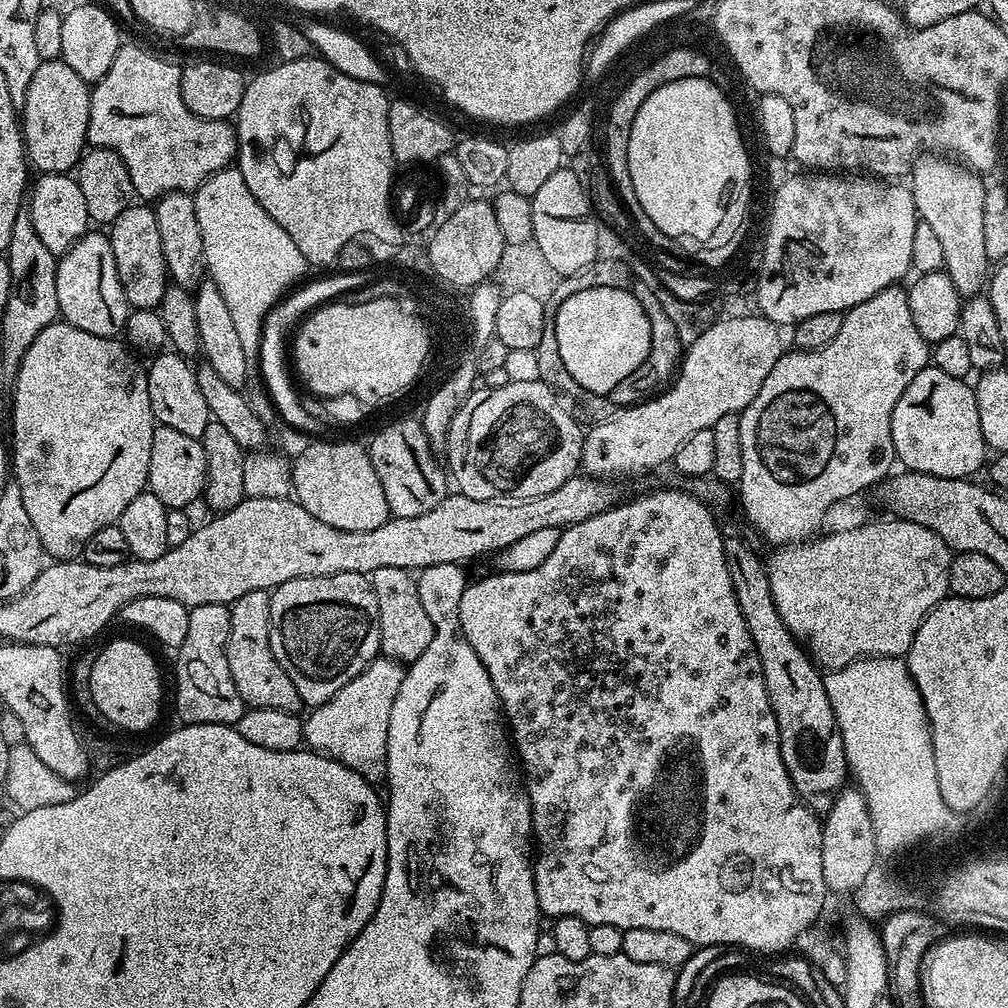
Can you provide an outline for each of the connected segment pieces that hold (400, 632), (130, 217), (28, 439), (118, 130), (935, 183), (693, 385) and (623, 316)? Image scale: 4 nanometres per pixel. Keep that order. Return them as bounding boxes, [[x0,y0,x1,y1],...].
[[370,566,436,666],[108,202,168,310],[12,322,156,560],[88,43,237,202],[910,154,990,298],[580,315,786,482],[554,288,652,397]]

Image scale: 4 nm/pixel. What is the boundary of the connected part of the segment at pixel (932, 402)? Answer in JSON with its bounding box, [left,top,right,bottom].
[890,367,986,480]

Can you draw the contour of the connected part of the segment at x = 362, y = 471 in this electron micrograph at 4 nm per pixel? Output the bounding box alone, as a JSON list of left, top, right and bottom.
[291,440,390,530]

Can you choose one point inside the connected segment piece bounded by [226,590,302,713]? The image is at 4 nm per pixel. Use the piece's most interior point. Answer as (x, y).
(261, 683)

